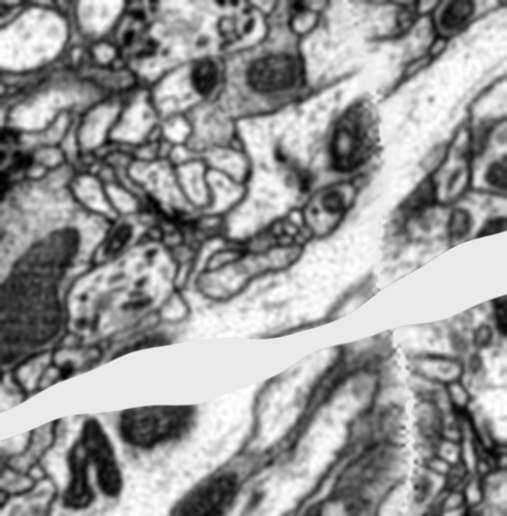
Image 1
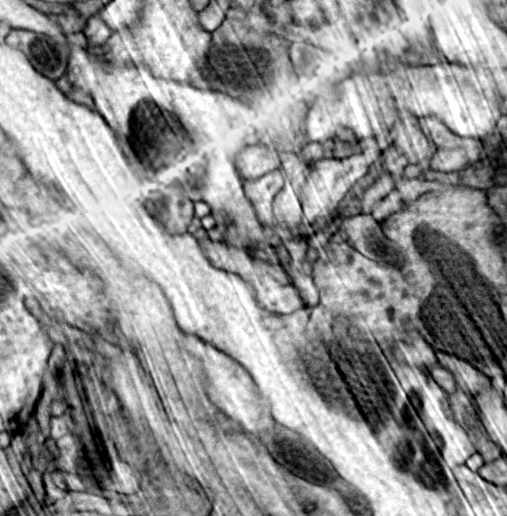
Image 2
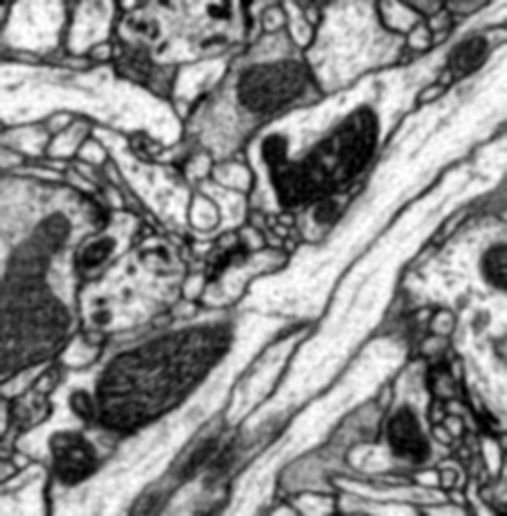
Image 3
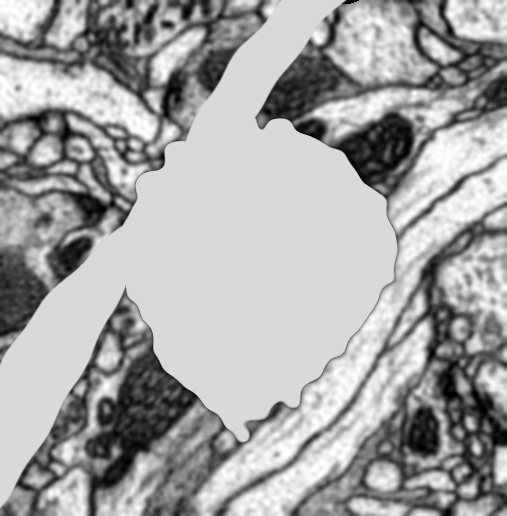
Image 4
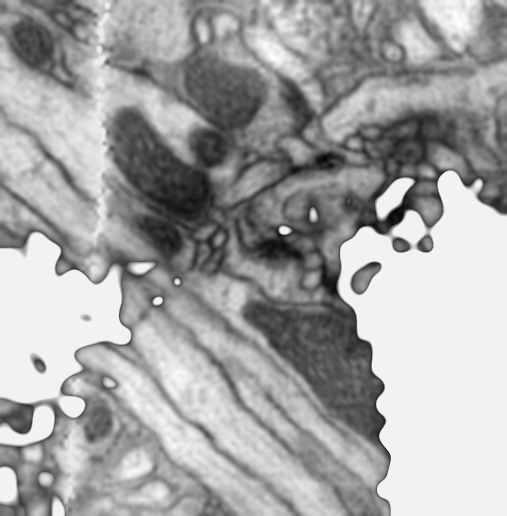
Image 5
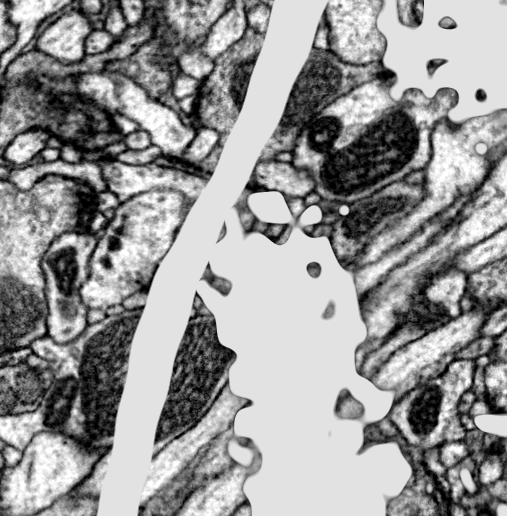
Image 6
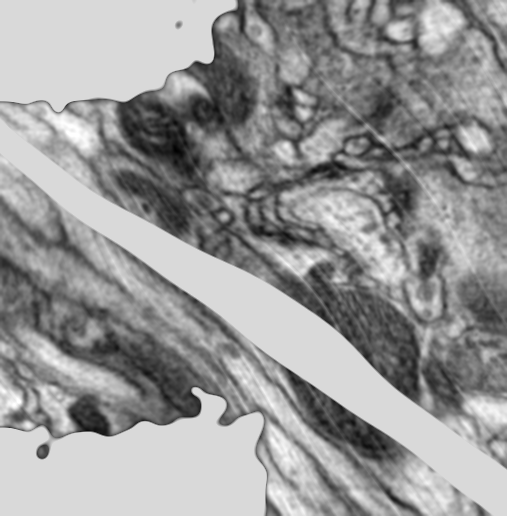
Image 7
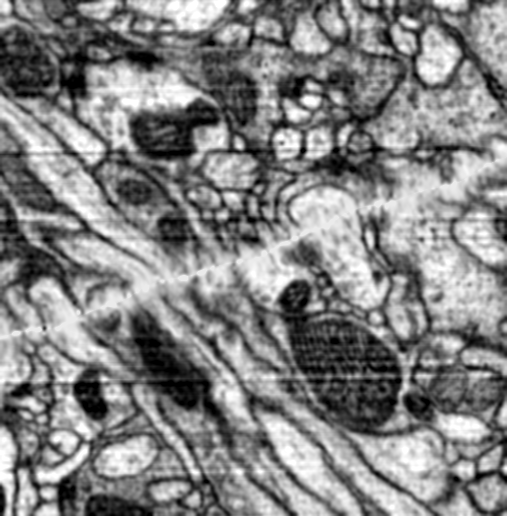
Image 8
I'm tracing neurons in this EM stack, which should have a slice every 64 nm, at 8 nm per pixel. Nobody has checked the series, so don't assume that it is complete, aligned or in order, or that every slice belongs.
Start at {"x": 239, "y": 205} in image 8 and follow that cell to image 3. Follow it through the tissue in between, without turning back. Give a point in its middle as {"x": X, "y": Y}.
{"x": 224, "y": 291}

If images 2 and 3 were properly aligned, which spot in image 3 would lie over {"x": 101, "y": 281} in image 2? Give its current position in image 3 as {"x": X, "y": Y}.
{"x": 391, "y": 275}

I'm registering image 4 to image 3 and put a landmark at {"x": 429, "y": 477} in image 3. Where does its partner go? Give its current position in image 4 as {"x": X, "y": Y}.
{"x": 441, "y": 480}

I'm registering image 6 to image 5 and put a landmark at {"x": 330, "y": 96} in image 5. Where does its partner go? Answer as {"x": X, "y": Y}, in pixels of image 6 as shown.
{"x": 165, "y": 93}

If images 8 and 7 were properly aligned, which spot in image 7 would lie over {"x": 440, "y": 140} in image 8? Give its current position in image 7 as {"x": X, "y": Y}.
{"x": 448, "y": 120}

